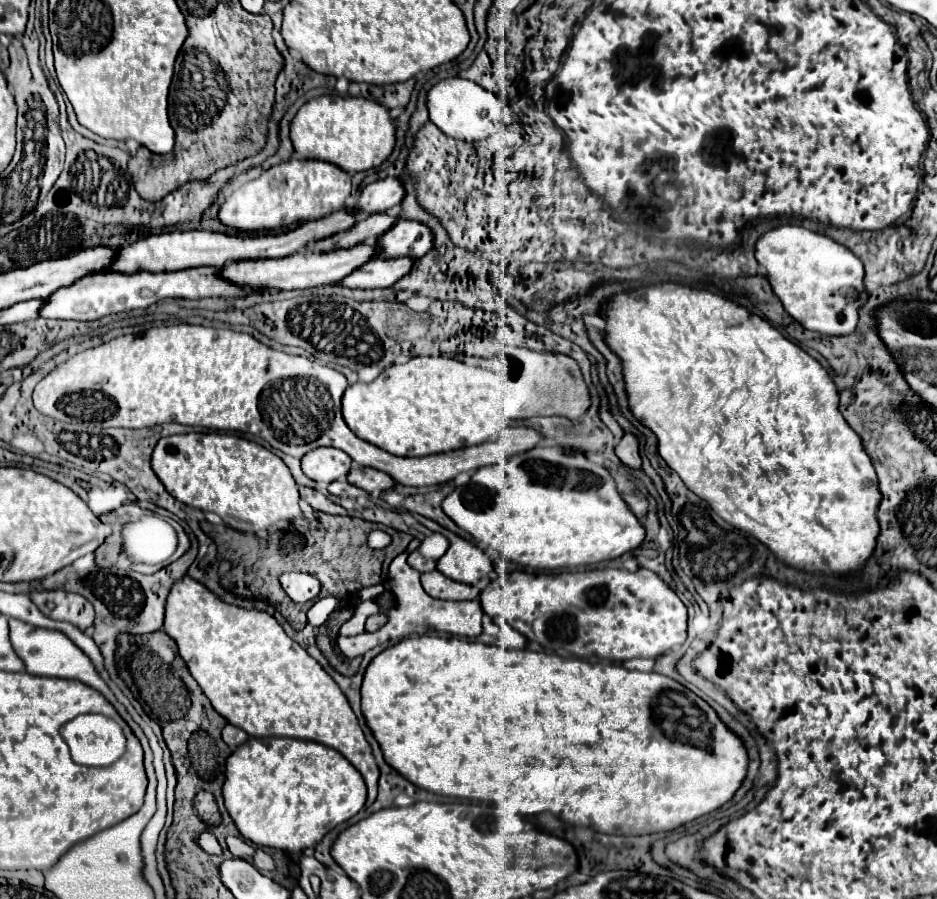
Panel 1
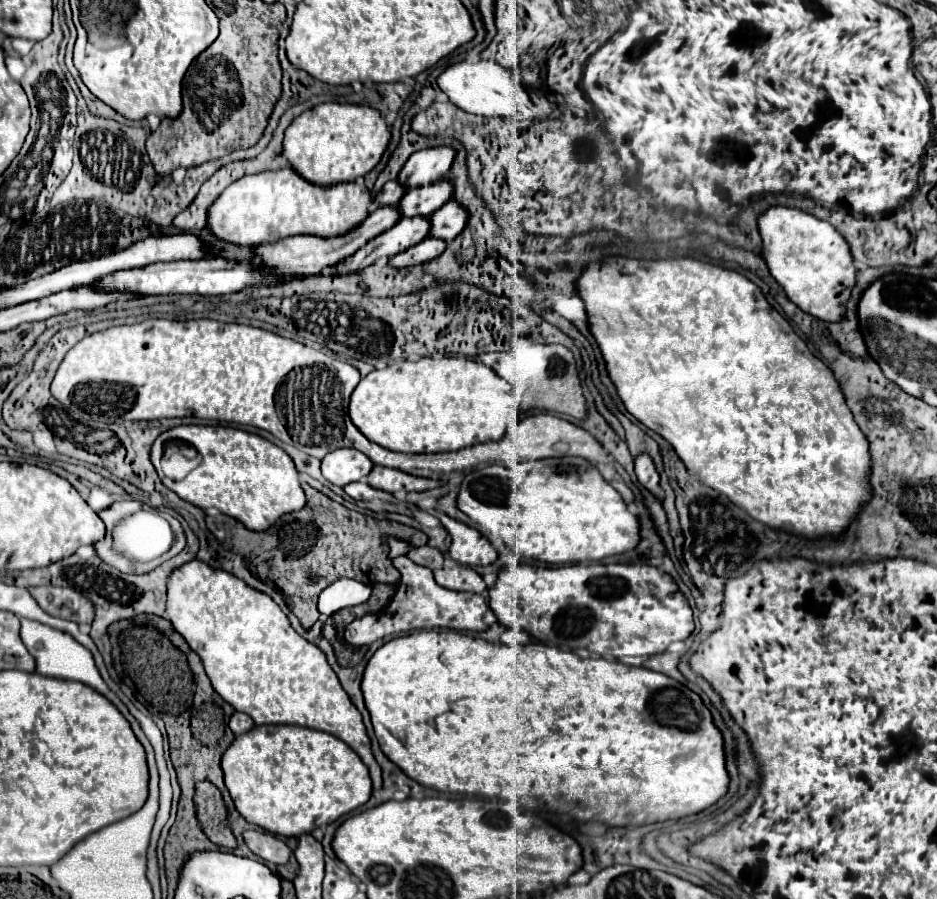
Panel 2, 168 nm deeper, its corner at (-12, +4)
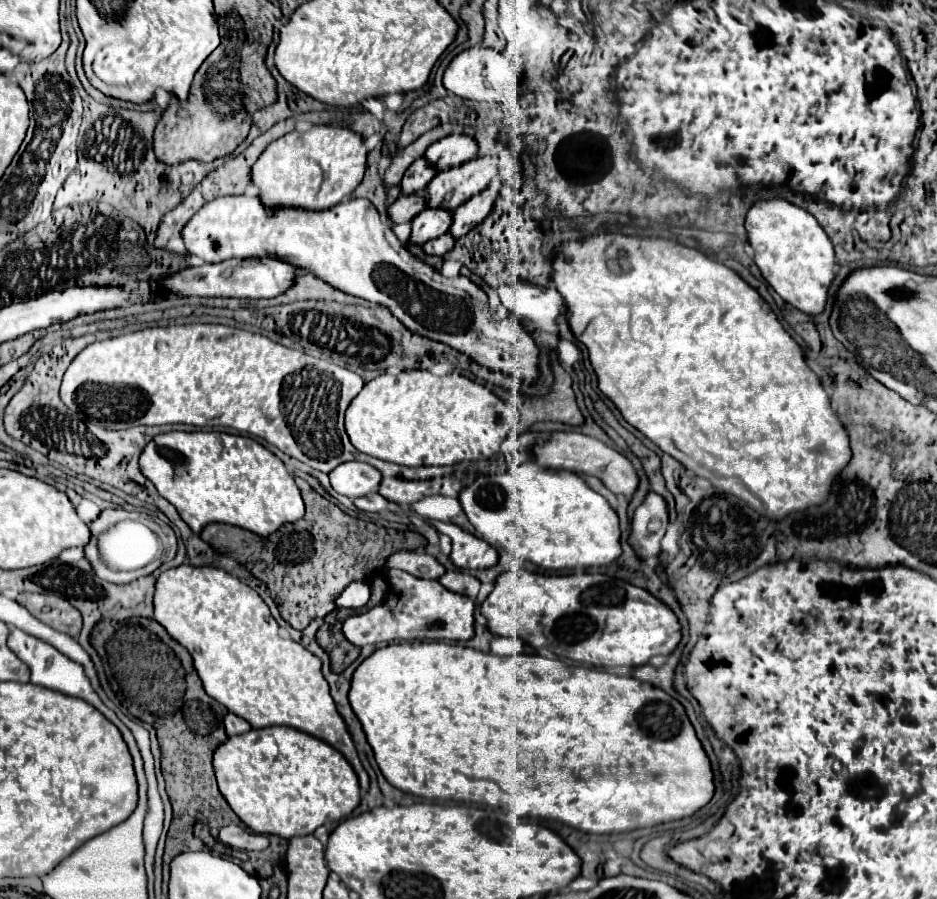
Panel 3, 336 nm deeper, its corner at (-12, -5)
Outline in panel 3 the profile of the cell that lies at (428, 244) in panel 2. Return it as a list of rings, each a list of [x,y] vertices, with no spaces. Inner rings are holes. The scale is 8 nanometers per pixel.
[[[444,234],[444,236],[440,236],[440,238],[436,238],[436,240],[432,240],[432,242],[426,242],[424,246],[422,246],[422,250],[426,252],[426,254],[430,254],[430,256],[444,256],[446,252],[450,252],[452,250],[452,246],[454,246],[454,238],[450,236],[450,234]]]

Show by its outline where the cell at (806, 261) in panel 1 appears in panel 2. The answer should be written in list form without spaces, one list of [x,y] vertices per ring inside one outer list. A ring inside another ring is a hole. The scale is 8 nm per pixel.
[[[792,207],[766,209],[758,217],[758,231],[762,237],[760,255],[788,299],[822,321],[842,319],[856,273],[846,239],[828,221]]]

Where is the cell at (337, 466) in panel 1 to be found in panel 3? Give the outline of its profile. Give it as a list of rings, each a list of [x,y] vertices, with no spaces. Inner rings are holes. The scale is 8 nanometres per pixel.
[[[344,462],[336,466],[330,474],[330,484],[338,494],[344,494],[348,498],[366,496],[370,492],[378,490],[380,484],[380,472],[364,462]]]

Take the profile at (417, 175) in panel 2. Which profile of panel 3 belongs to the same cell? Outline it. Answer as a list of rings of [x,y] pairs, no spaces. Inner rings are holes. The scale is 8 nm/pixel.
[[[464,134],[446,136],[446,138],[434,142],[424,154],[424,158],[438,172],[460,166],[460,162],[468,162],[468,160],[472,160],[476,156],[478,156],[478,146],[476,146],[474,138],[464,136]]]

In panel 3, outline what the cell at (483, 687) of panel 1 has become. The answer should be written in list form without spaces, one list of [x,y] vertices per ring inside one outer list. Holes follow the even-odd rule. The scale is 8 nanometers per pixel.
[[[414,641],[378,648],[368,656],[354,672],[350,688],[350,704],[354,714],[360,718],[366,738],[374,750],[376,762],[384,777],[396,788],[422,798],[452,800],[468,804],[486,804],[494,808],[512,810],[522,818],[542,818],[556,820],[570,828],[588,834],[616,834],[630,832],[638,828],[650,828],[656,824],[680,820],[692,816],[704,808],[714,796],[714,772],[708,754],[698,740],[694,726],[690,724],[684,706],[668,696],[662,688],[648,682],[616,676],[594,666],[566,664],[562,660],[544,658],[538,654],[516,654],[516,656],[496,656],[484,654],[459,644],[443,641]]]

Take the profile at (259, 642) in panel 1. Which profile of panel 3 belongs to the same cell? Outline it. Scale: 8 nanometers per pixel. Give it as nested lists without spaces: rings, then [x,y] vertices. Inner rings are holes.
[[[182,564],[178,568],[170,568],[162,572],[156,582],[154,620],[160,622],[168,630],[168,634],[192,654],[194,666],[208,696],[224,704],[232,714],[250,722],[252,728],[290,726],[328,742],[338,752],[342,752],[344,758],[352,764],[354,772],[360,778],[362,794],[368,792],[370,778],[364,766],[360,764],[348,726],[344,718],[338,714],[336,704],[330,696],[330,686],[322,676],[322,662],[298,642],[282,638],[278,634],[278,622],[270,614],[270,608],[248,584],[212,566],[196,568],[190,564]]]

